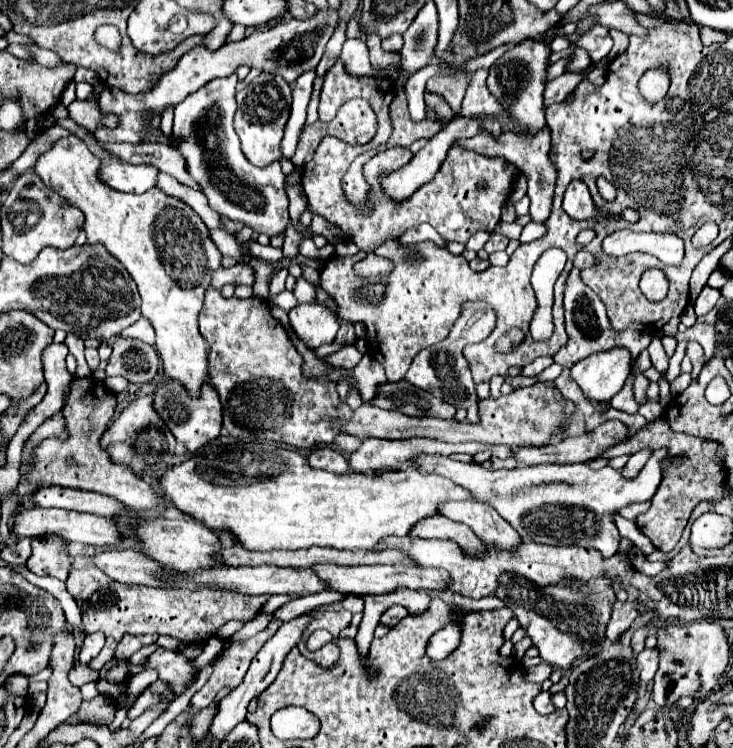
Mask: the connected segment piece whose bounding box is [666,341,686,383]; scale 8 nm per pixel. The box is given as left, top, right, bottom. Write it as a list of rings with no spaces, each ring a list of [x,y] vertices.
[[[680,341],[676,347],[676,353],[669,359],[668,371],[666,371],[666,379],[669,383],[674,381],[680,375],[680,361],[686,353],[686,341]]]

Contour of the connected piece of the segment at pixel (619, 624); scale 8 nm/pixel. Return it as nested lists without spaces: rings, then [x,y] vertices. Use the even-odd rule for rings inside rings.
[[[616,603],[612,607],[612,615],[610,615],[610,621],[608,621],[608,627],[606,627],[606,637],[610,641],[614,641],[622,631],[626,631],[630,627],[630,623],[636,617],[638,615],[632,609],[632,605],[628,605],[628,603]]]

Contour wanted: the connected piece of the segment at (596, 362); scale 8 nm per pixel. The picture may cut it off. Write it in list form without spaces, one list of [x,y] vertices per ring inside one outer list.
[[[614,347],[580,359],[572,367],[572,379],[580,389],[596,401],[610,401],[632,371],[632,355],[628,349]]]

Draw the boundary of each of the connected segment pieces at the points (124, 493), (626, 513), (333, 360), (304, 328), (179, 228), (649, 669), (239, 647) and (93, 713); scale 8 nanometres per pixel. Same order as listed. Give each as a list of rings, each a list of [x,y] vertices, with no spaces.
[[[92,377],[74,379],[62,409],[66,425],[70,429],[70,437],[68,441],[48,439],[36,447],[34,469],[32,473],[28,473],[28,477],[20,477],[18,495],[22,499],[30,499],[38,489],[62,485],[110,495],[132,509],[158,509],[162,505],[174,507],[162,491],[152,489],[150,483],[136,477],[130,469],[124,469],[124,465],[112,465],[108,453],[104,453],[104,449],[98,447],[98,441],[114,415],[114,407],[116,407],[116,395],[110,393],[104,383],[94,381]]]
[[[646,501],[644,502],[644,505],[632,505],[632,507],[624,507],[619,512],[624,518],[635,522],[640,514],[648,511],[649,507],[650,501]]]
[[[344,347],[332,355],[326,355],[324,363],[334,369],[354,369],[360,359],[362,359],[362,355],[354,347]]]
[[[318,299],[312,303],[300,303],[290,311],[292,329],[308,347],[320,347],[324,343],[332,343],[340,323],[338,315],[320,303]]]
[[[69,135],[58,139],[46,153],[38,157],[34,171],[50,189],[54,189],[60,197],[86,215],[84,229],[88,233],[88,243],[104,243],[106,249],[128,269],[142,297],[142,315],[156,329],[156,351],[164,361],[164,375],[168,379],[180,381],[190,393],[198,393],[200,385],[208,381],[208,345],[198,333],[198,313],[204,303],[204,291],[210,285],[214,271],[220,269],[222,253],[214,245],[204,221],[182,199],[166,195],[160,189],[150,189],[142,195],[116,191],[100,181],[100,167],[102,161],[88,149],[88,145],[76,135]]]
[[[644,649],[638,657],[638,669],[640,669],[640,681],[642,683],[648,683],[652,681],[652,677],[656,675],[656,669],[658,669],[658,653],[656,649]]]
[[[276,619],[270,623],[270,627],[266,627],[262,633],[254,635],[252,639],[242,641],[242,643],[230,643],[228,649],[222,653],[222,657],[216,661],[214,673],[208,679],[208,683],[192,697],[194,709],[208,707],[222,689],[230,689],[230,691],[236,689],[242,683],[254,655],[278,631],[280,625],[282,625],[282,621]]]
[[[101,694],[91,701],[83,701],[78,710],[79,717],[84,723],[110,723],[115,717],[115,712],[114,701]]]

